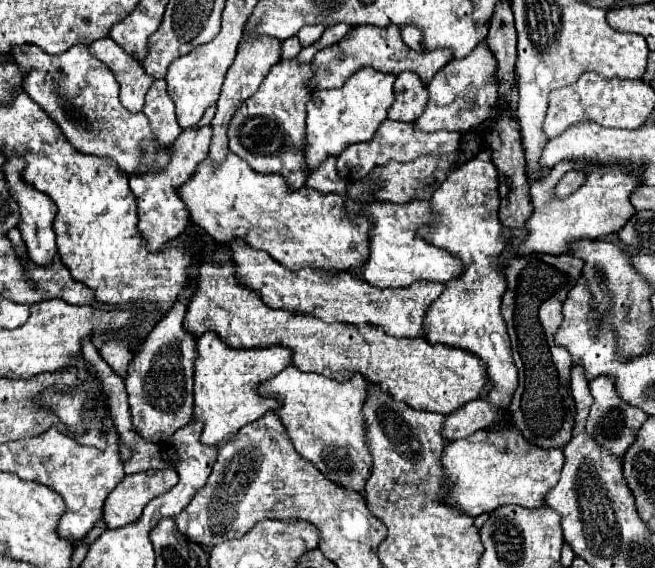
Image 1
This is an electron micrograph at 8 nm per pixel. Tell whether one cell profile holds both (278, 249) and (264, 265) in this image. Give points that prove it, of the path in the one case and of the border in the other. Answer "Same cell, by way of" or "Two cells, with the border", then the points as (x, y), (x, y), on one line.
Two cells, with the border (235, 239), (244, 240), (254, 250), (267, 252), (276, 262), (282, 264), (284, 268), (288, 268), (288, 270), (298, 271), (307, 267), (313, 269)

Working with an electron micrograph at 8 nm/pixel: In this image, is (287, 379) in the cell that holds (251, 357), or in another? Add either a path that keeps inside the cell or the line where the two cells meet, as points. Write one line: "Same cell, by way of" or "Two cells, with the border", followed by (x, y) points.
Two cells, with the border (275, 411), (281, 408), (282, 401), (279, 398), (261, 395), (259, 393), (259, 385), (271, 380), (275, 375), (282, 372), (283, 369), (293, 365)

